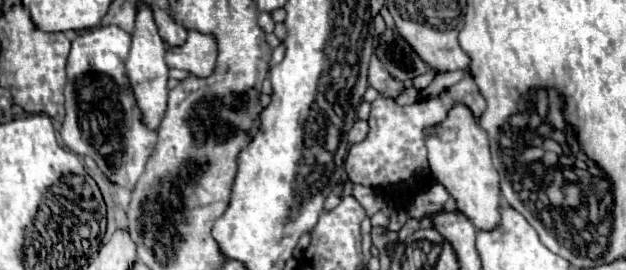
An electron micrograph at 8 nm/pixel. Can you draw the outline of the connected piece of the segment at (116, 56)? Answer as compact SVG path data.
M118 26L90 28L72 40L66 66L66 118L60 136L72 152L92 156L112 184L132 190L156 148L158 134L142 122L142 112L126 76L124 64L130 42L130 34Z

